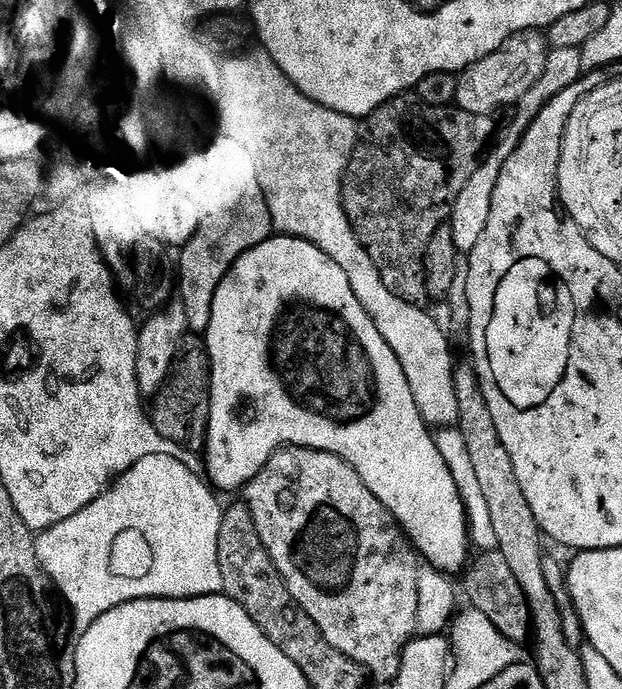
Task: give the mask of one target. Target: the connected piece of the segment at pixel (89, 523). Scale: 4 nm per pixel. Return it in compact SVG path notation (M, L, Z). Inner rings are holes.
M170 454L142 458L142 462L116 477L97 500L74 518L36 536L40 565L70 609L70 620L77 633L83 634L102 614L131 600L187 600L190 596L223 593L218 536L226 512L216 501L217 493L182 461L180 456Z

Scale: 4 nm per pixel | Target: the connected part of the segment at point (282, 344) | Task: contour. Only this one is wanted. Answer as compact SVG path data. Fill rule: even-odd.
M273 235L266 242L262 242L257 248L252 248L246 254L242 254L242 258L238 258L238 262L226 274L226 278L218 286L218 290L214 294L214 306L210 314L210 326L206 333L208 345L206 351L210 359L212 359L212 405L210 406L210 422L208 423L208 442L206 445L206 457L208 456L208 476L213 489L224 492L236 492L247 488L248 483L258 475L259 472L266 466L266 462L274 453L280 451L281 448L289 446L294 448L313 448L319 452L329 452L338 458L342 458L351 466L358 474L358 478L362 478L362 482L366 482L366 486L370 486L370 494L374 494L374 498L378 498L378 502L382 502L382 506L386 506L386 510L390 510L390 514L394 514L394 518L400 524L400 529L406 533L409 540L412 542L412 547L416 549L417 553L425 561L440 562L436 560L464 560L469 559L468 552L470 553L470 541L468 538L468 519L466 518L466 510L462 498L458 494L458 486L454 486L454 474L450 474L450 466L446 466L446 462L442 459L442 454L438 450L438 446L434 442L433 429L429 427L427 422L422 418L422 414L418 412L418 405L414 402L414 397L410 392L410 385L406 380L406 375L403 373L403 368L399 364L398 358L395 356L394 351L387 345L385 338L378 332L378 326L374 326L374 322L370 318L370 314L366 314L366 310L362 306L362 302L358 302L358 298L354 294L354 290L350 286L350 278L346 278L346 273L343 272L342 266L338 266L338 262L334 262L322 250L318 250L318 246L314 246L310 242L306 242L298 237L286 235Z

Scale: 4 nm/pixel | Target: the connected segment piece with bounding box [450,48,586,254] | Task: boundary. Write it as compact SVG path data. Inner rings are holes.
M554 48L549 51L546 70L542 70L542 78L538 78L538 82L534 82L534 86L530 86L530 90L526 90L526 94L520 99L519 104L515 105L514 111L511 113L511 115L513 114L512 121L505 128L503 125L499 129L490 151L483 157L480 167L474 170L474 178L470 178L470 182L466 182L462 194L458 194L458 202L454 202L450 223L454 234L454 246L459 252L467 254L474 250L474 246L478 246L478 242L486 230L486 222L490 218L490 202L494 202L498 174L502 174L502 166L506 162L506 158L510 158L510 154L514 154L518 142L526 134L526 130L530 130L530 122L534 122L534 118L538 118L538 114L543 108L554 98L558 98L558 94L562 94L562 90L566 90L566 86L574 86L574 82L578 82L585 71L580 49L558 50Z

